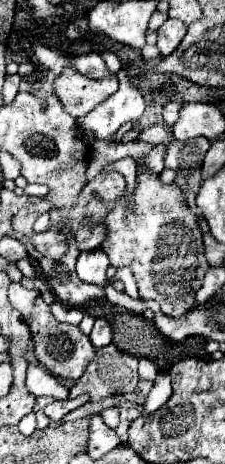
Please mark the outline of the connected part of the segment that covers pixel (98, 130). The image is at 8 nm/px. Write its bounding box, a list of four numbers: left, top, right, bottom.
[78,70,146,144]

